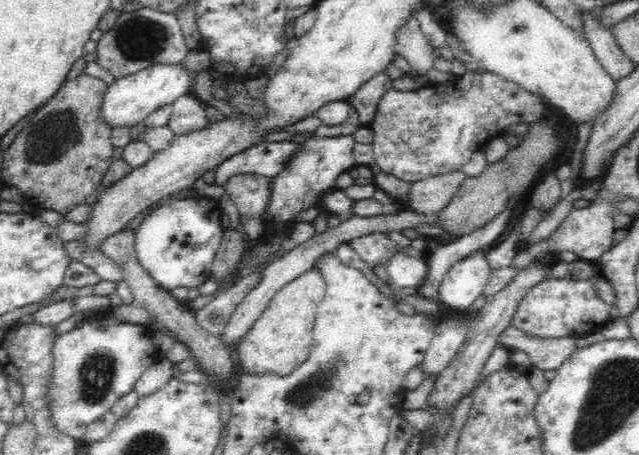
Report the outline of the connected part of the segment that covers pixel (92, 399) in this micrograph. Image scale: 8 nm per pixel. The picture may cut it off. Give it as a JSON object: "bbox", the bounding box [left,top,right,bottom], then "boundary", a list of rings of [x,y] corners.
{"bbox":[49,312,161,438],"boundary":[[[97,312],[81,328],[57,336],[53,342],[49,411],[62,433],[81,438],[88,424],[100,419],[126,392],[135,388],[140,376],[161,359],[151,341],[152,334],[153,330],[146,325],[121,322]]]}

